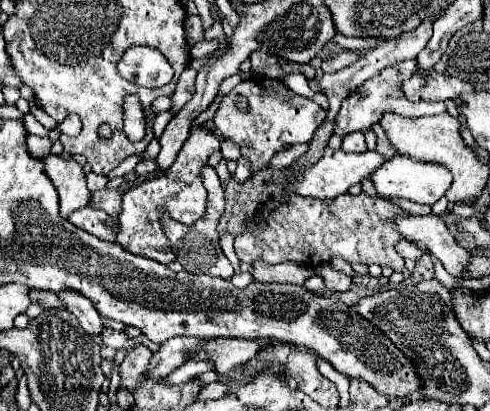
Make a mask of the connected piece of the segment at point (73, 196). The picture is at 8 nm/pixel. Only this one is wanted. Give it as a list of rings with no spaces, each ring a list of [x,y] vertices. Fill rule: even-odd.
[[[50,154],[44,158],[44,170],[60,194],[62,218],[68,218],[74,210],[84,208],[88,204],[90,192],[86,188],[86,176],[78,162]]]

